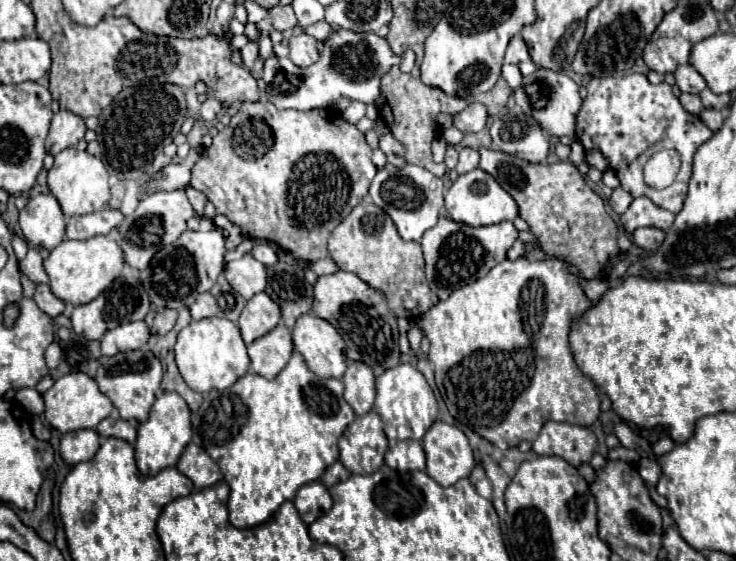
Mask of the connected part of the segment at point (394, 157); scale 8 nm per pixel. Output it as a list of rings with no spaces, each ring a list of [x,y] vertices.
[[[387,131],[379,137],[379,147],[381,151],[387,155],[387,161],[397,165],[397,167],[403,167],[405,165],[405,159],[403,159],[403,145]]]

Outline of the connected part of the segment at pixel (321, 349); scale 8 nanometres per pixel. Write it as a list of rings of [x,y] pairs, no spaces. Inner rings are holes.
[[[311,313],[297,319],[293,345],[305,357],[307,367],[319,377],[343,377],[347,369],[345,343],[337,329]]]

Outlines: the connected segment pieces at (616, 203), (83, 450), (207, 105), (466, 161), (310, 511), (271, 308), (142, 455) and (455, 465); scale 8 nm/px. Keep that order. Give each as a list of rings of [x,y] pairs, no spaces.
[[[617,187],[617,189],[613,189],[613,195],[611,195],[611,199],[609,199],[609,205],[611,205],[611,209],[615,211],[615,213],[623,213],[629,205],[631,205],[631,201],[633,201],[633,197],[623,189],[623,187]]]
[[[79,429],[79,431],[69,431],[61,437],[59,453],[65,463],[77,465],[81,461],[87,461],[95,455],[99,449],[101,439],[95,429]]]
[[[205,99],[205,103],[201,105],[201,117],[209,123],[213,123],[219,115],[223,113],[223,105],[217,101],[217,99]]]
[[[461,147],[459,149],[459,163],[457,163],[457,173],[467,173],[475,169],[479,163],[479,153],[471,147]]]
[[[313,481],[313,483],[303,485],[297,491],[297,497],[295,497],[293,503],[295,503],[301,519],[309,525],[317,517],[325,515],[331,509],[331,495],[329,495],[329,491],[323,483]]]
[[[259,293],[247,301],[237,325],[241,329],[243,341],[249,345],[251,341],[269,333],[279,321],[281,321],[279,305],[273,303],[267,293]]]
[[[161,393],[151,407],[149,419],[137,427],[135,443],[135,461],[143,475],[157,475],[161,469],[177,463],[185,445],[191,441],[191,413],[185,399],[177,393]]]
[[[435,421],[423,435],[423,451],[427,455],[427,475],[439,485],[449,487],[463,477],[469,477],[475,467],[475,457],[461,429]]]

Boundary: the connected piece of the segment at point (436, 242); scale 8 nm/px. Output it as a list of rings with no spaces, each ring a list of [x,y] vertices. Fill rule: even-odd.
[[[441,215],[437,225],[431,227],[431,231],[427,231],[421,239],[429,287],[437,293],[439,299],[447,299],[455,289],[481,279],[483,275],[487,275],[487,271],[491,271],[491,267],[507,257],[507,251],[517,241],[517,235],[519,231],[511,221],[501,221],[487,227],[469,227],[463,223],[453,223],[445,219],[445,215]]]

